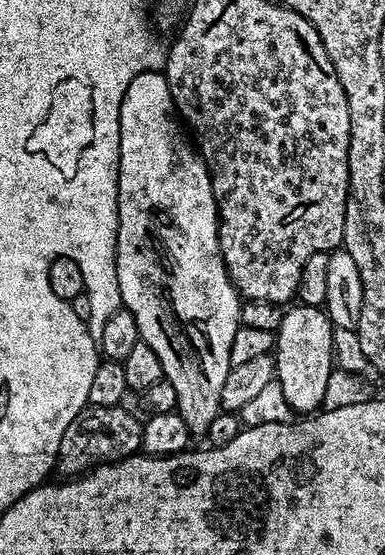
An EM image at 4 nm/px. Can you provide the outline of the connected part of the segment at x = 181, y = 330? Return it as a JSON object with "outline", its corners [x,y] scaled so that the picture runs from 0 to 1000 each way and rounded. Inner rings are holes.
{"outline":[[[377,128],[353,139],[332,153],[322,168],[322,182],[312,189],[312,305],[306,306],[306,454],[301,456],[301,499],[306,501],[304,537],[317,537],[314,551],[343,562],[353,571],[353,593],[366,616],[395,622],[395,636],[416,643],[421,674],[436,686],[447,686],[452,703],[452,724],[468,751],[478,751],[478,762],[488,766],[496,786],[532,787],[540,780],[540,766],[561,759],[561,751],[577,741],[577,710],[582,708],[582,686],[592,686],[597,670],[597,631],[603,629],[603,607],[613,607],[613,593],[623,586],[623,557],[631,541],[597,508],[597,494],[587,490],[582,463],[566,432],[566,371],[556,342],[545,332],[545,306],[522,277],[499,263],[475,223],[457,213],[447,168],[436,160],[436,146],[421,128]]]}

